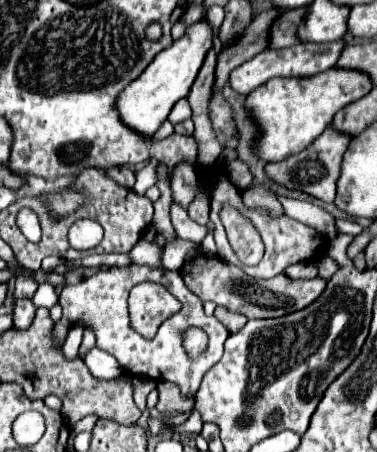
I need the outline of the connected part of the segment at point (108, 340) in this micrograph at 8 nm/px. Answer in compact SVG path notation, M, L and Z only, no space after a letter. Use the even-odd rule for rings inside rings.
M136 264L126 266L126 268L102 266L94 276L78 282L78 284L64 286L60 292L60 306L62 306L62 318L56 322L56 330L54 330L56 344L62 342L62 336L66 336L70 332L70 328L74 328L76 324L82 324L84 328L92 328L92 332L96 336L96 346L100 350L112 354L128 374L172 382L172 384L180 386L180 392L188 398L196 396L206 370L222 358L224 342L230 336L228 330L214 316L207 316L204 313L203 302L194 292L190 292L186 288L179 271L170 271L166 268L136 266ZM144 280L160 282L162 286L166 286L168 292L172 292L182 302L182 310L176 312L174 316L170 316L166 322L162 322L162 326L158 328L158 334L150 340L138 336L138 332L130 326L128 311L128 296L132 286L136 286L138 282L144 282ZM190 326L204 328L210 338L208 350L198 360L188 360L188 356L184 356L184 348L182 348L180 332Z

